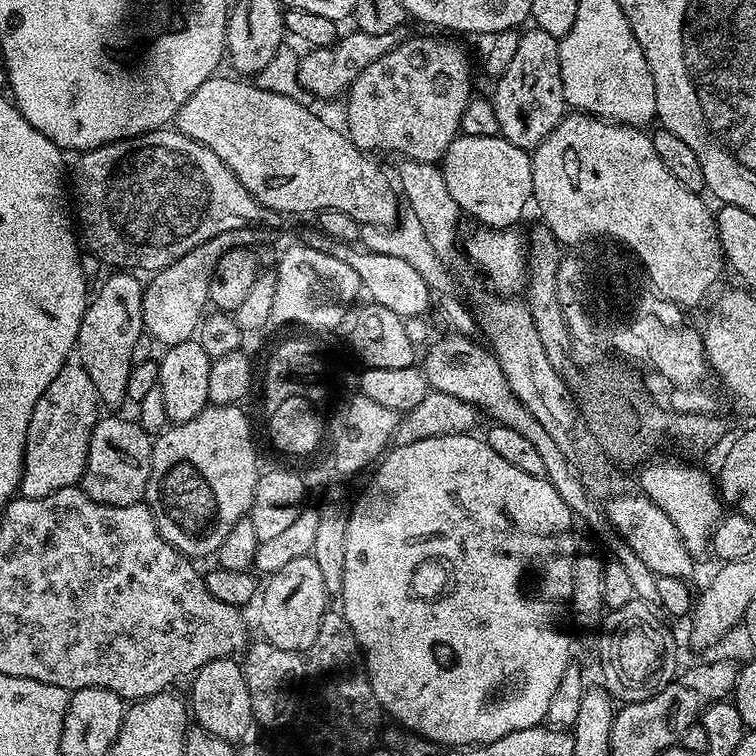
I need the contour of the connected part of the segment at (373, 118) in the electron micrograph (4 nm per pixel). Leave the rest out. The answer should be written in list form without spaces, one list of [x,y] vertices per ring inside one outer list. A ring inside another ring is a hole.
[[[432,36],[401,39],[396,47],[382,54],[382,58],[366,66],[348,89],[346,134],[365,154],[372,154],[377,148],[380,152],[397,152],[397,157],[405,160],[436,164],[443,161],[446,150],[456,141],[460,119],[473,96],[472,68],[468,65],[467,54],[458,45],[448,40],[435,40]]]

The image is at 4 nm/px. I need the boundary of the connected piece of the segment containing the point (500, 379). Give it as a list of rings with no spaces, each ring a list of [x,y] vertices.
[[[448,334],[450,336],[440,336],[428,348],[428,353],[423,353],[422,367],[426,378],[428,379],[429,389],[450,394],[454,398],[462,398],[462,402],[473,404],[481,413],[492,414],[499,410],[500,404],[496,399],[508,387],[506,374],[502,374],[502,366],[496,361],[495,356],[483,343],[475,344],[477,341],[471,336],[461,336],[457,334]]]

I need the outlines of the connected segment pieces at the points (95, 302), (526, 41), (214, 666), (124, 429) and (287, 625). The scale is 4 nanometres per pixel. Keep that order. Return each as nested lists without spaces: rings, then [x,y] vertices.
[[[124,270],[113,271],[111,275],[97,292],[95,289],[82,318],[75,347],[79,363],[83,364],[86,374],[90,374],[90,382],[94,382],[94,390],[105,405],[128,400],[128,379],[134,363],[132,351],[138,338],[146,332],[142,284],[135,280],[135,275]]]
[[[541,28],[529,29],[519,33],[518,50],[506,72],[495,81],[496,93],[491,93],[490,99],[497,115],[499,135],[514,146],[535,150],[564,119],[566,101],[560,73],[560,41]]]
[[[225,658],[223,660],[211,660],[206,662],[191,677],[192,700],[190,696],[190,712],[194,717],[195,723],[206,729],[210,734],[214,734],[223,740],[239,742],[251,728],[254,728],[252,718],[252,707],[250,706],[250,690],[246,690],[246,678],[244,677],[243,667],[239,663],[235,664],[235,659]]]
[[[108,416],[96,421],[88,447],[88,457],[82,477],[84,493],[94,502],[110,506],[130,506],[141,503],[152,469],[153,437],[135,419],[123,420]]]
[[[311,554],[296,556],[288,560],[268,580],[268,585],[263,585],[260,604],[260,628],[263,639],[270,641],[274,646],[291,652],[307,653],[310,646],[314,646],[314,638],[318,638],[318,626],[324,621],[324,613],[329,611],[330,594],[326,590],[326,581],[322,579],[322,573],[318,562],[314,562]]]

